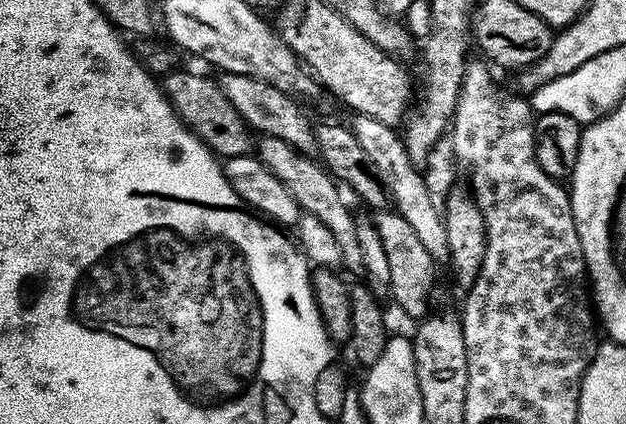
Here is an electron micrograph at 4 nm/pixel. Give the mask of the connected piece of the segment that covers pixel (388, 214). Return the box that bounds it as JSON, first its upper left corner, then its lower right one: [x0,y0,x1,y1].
[372,209,436,320]

